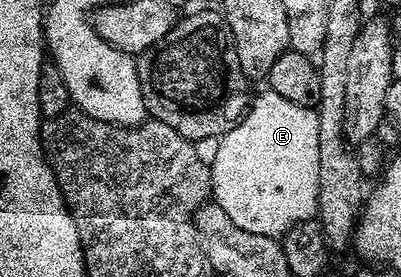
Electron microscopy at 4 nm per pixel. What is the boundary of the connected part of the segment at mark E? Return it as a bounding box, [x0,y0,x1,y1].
[209,89,319,237]

